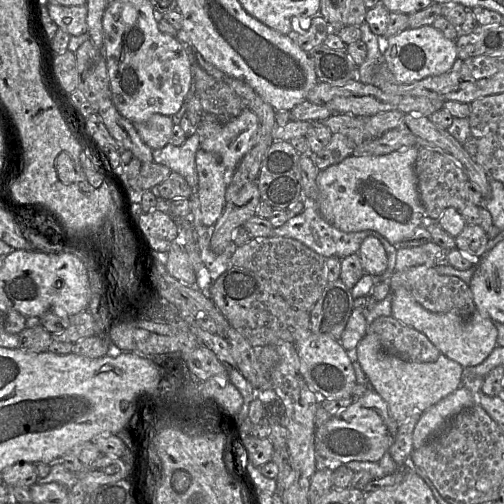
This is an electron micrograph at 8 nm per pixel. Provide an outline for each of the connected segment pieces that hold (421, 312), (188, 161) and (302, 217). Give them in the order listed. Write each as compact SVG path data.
M398 287L392 294L391 316L423 333L441 354L459 363L463 368L480 365L497 346L498 329L495 322L477 310L470 318L463 319L453 313L433 313L426 310L405 287Z
M197 133L187 137L181 146L168 143L163 148L152 151L153 162L164 165L172 172L180 174L193 189L194 193L198 182L195 154L200 143L201 138Z
M304 200L304 206L305 210L302 213L290 216L284 225L274 228L272 231L272 236L295 239L307 246L309 249L316 252L318 255L322 256L324 259L328 259L333 256L342 259L352 254L358 255L360 245L363 240L369 236L376 237L382 243L386 251L388 257L388 266L384 273L382 273L380 276L373 277L373 287L381 282L388 283L389 279L395 272L397 248L394 245L388 242L388 240L384 238L381 234L373 230L343 232L328 223L321 216L316 204L308 204L308 202Z

